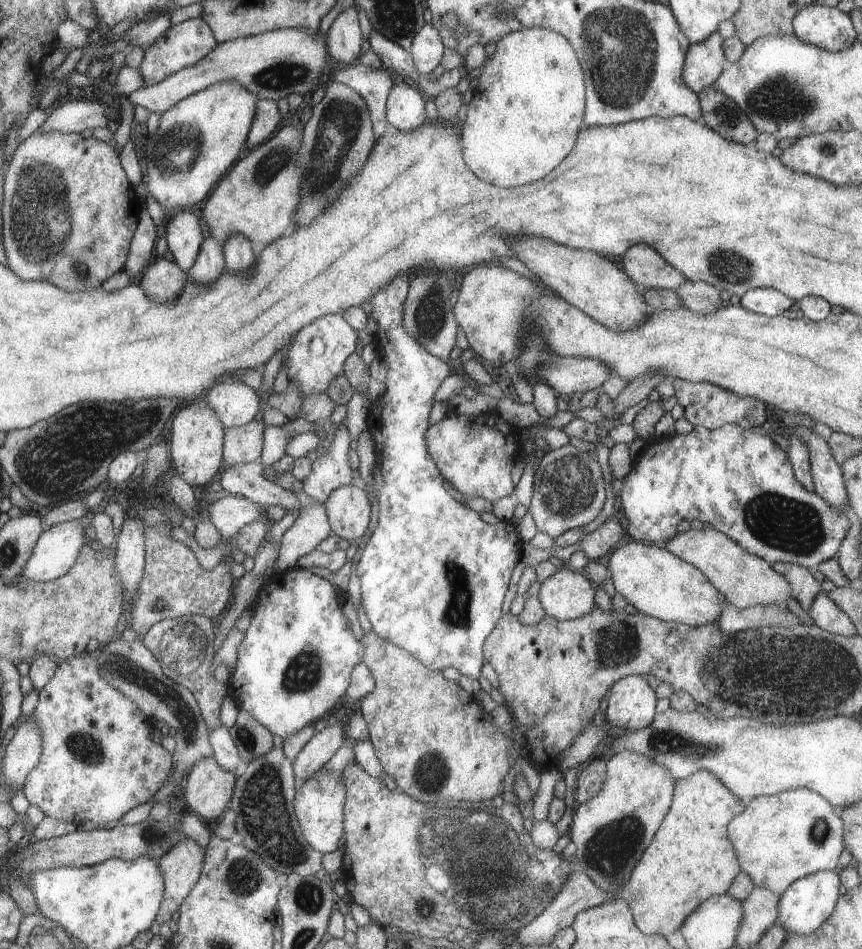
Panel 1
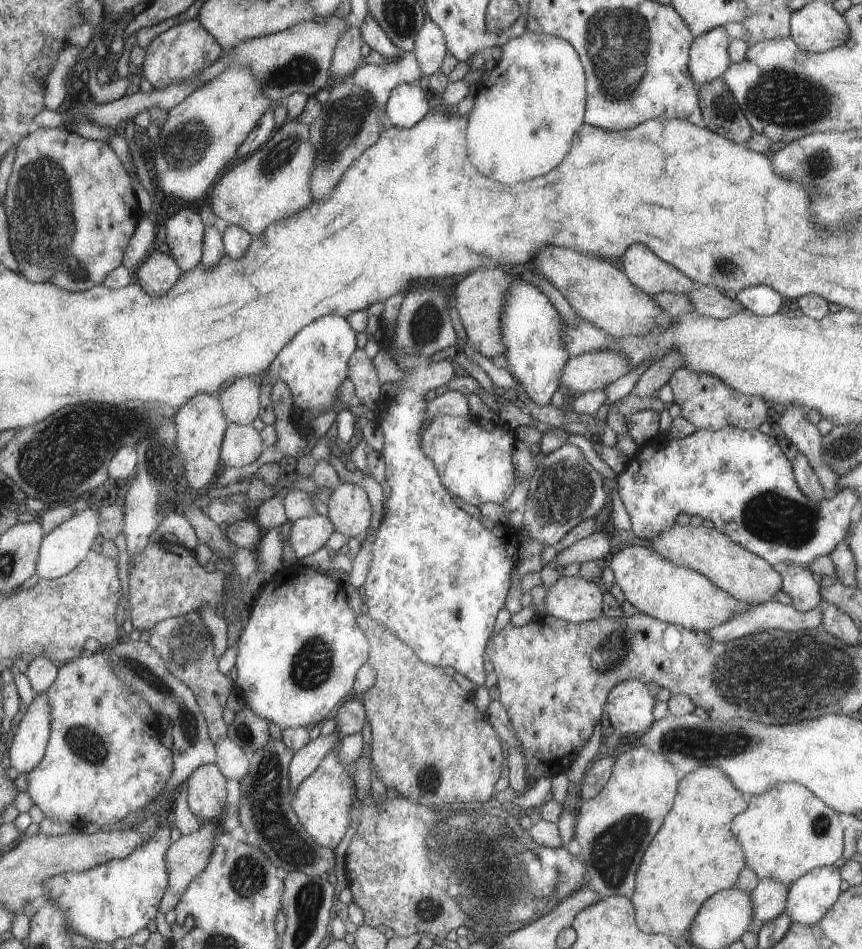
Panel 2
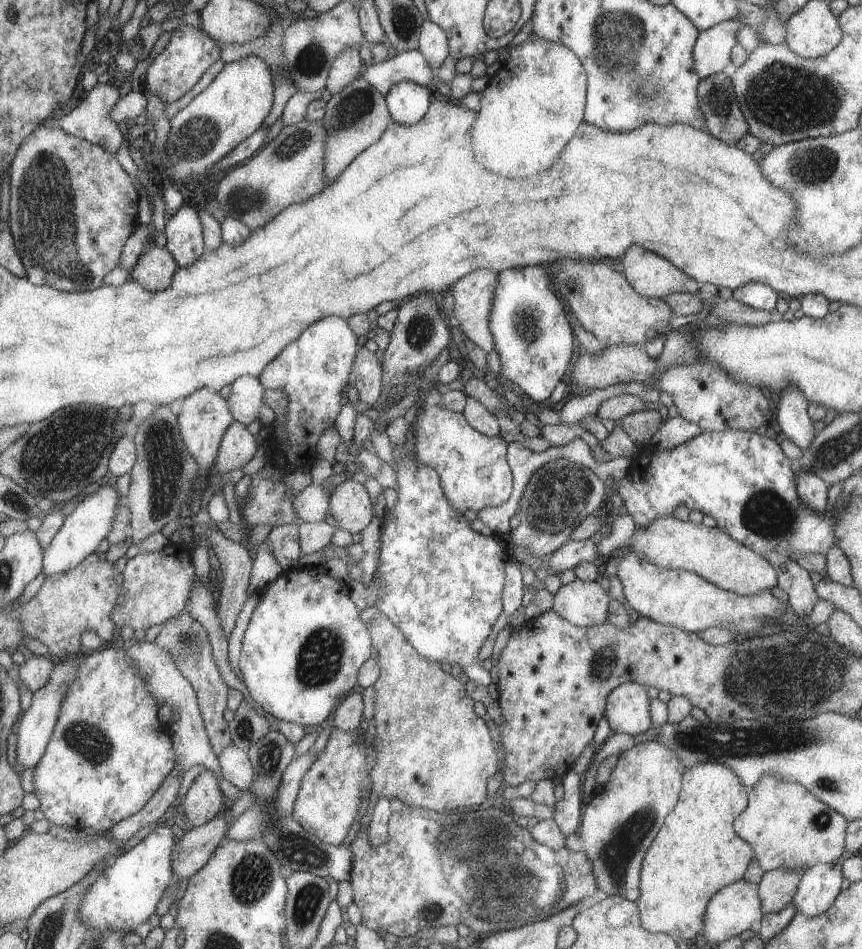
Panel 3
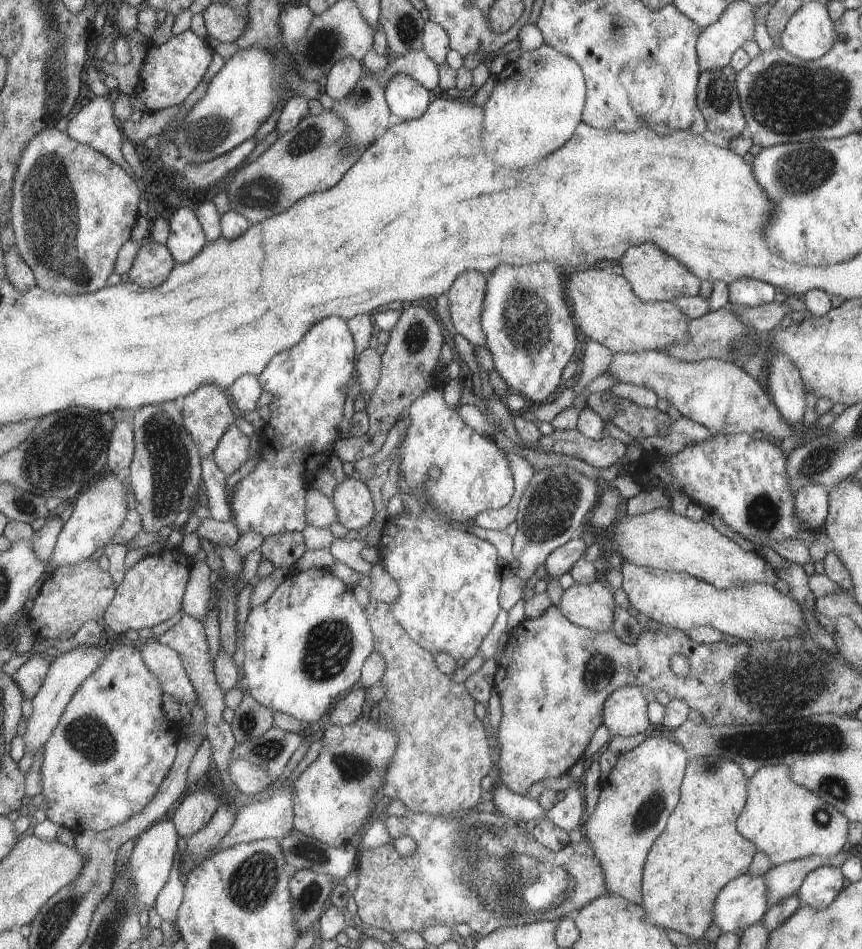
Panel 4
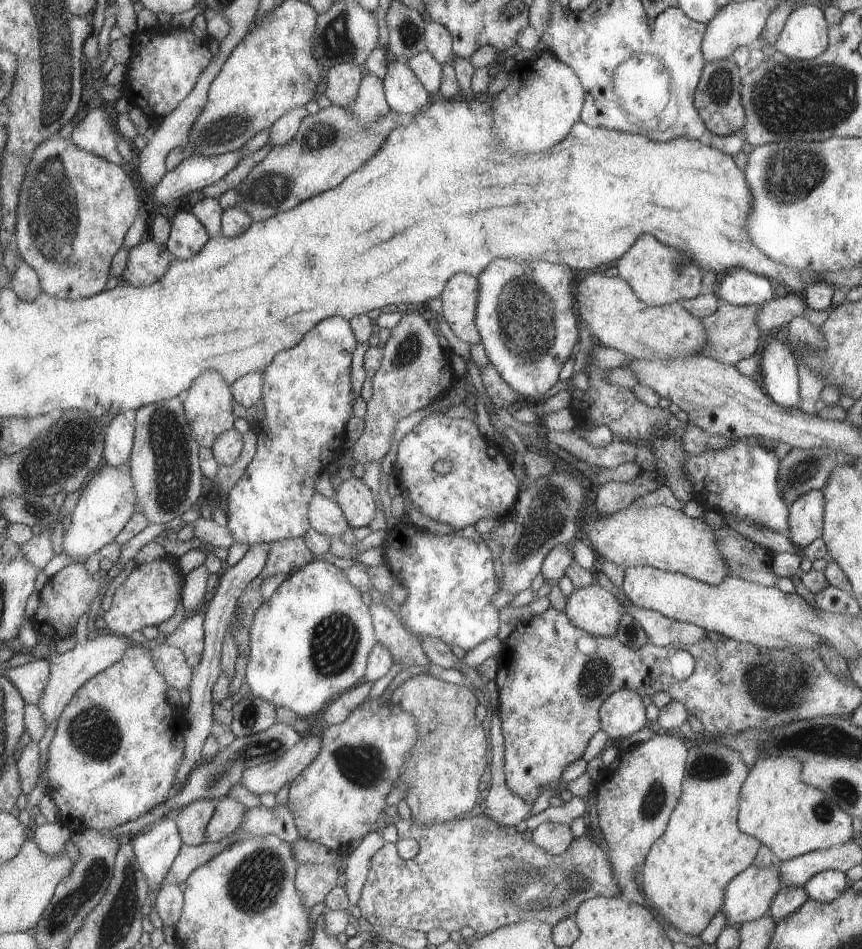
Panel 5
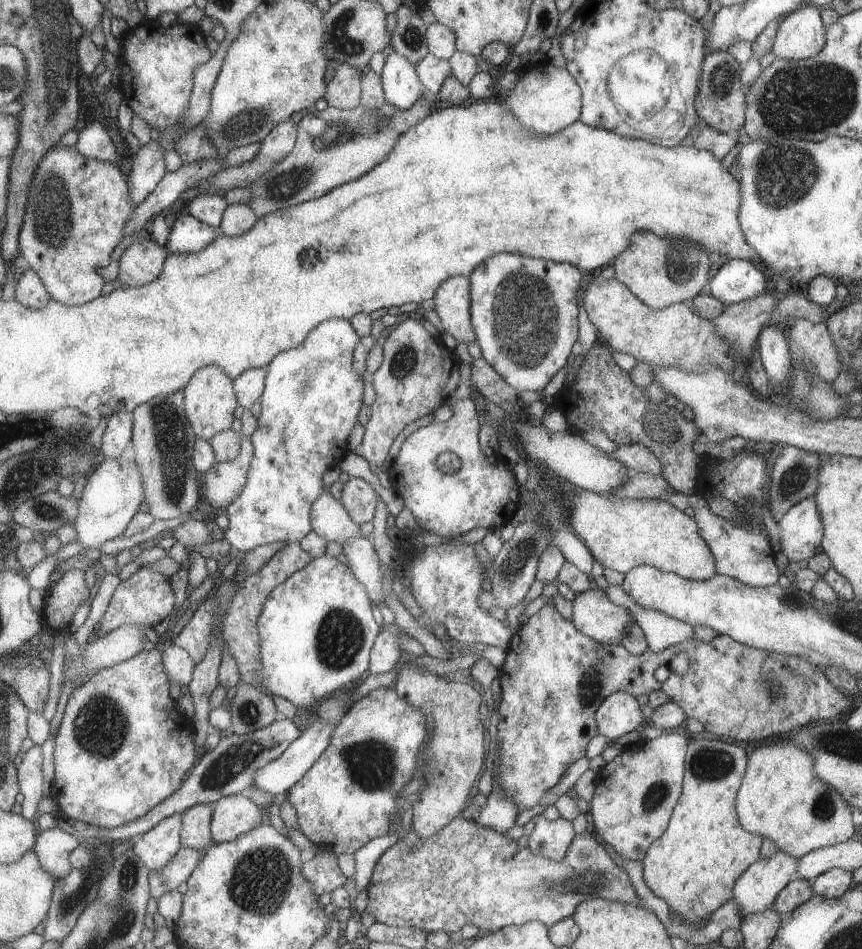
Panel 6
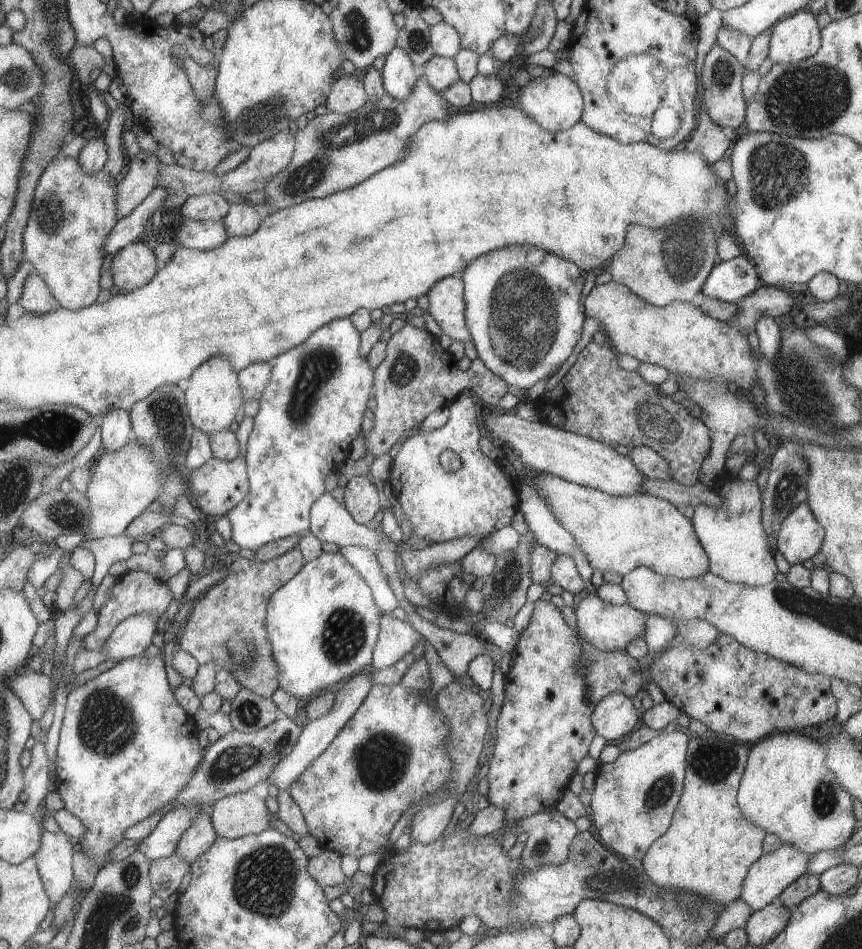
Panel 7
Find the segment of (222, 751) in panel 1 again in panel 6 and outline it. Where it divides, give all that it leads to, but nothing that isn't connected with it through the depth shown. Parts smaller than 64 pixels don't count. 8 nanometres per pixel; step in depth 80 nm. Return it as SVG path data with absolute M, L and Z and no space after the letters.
M315 720L305 728L300 735L285 748L285 750L271 762L265 763L263 768L255 771L252 787L257 791L264 791L273 794L286 794L308 770L309 767L321 756L321 753L328 747L329 739L337 721Z

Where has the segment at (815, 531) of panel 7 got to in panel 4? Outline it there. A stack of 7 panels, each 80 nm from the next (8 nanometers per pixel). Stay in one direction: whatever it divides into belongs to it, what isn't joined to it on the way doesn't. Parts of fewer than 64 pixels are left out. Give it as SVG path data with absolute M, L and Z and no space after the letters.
M803 485L795 492L794 506L798 518L806 523L807 527L817 529L826 520L828 490L821 485Z

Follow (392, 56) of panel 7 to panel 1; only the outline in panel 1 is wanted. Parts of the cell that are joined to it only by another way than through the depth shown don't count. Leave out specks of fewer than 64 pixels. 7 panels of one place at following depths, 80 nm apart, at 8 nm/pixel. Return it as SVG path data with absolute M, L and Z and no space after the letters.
M400 80L390 88L386 98L386 121L389 129L410 131L416 129L425 117L425 102L417 86Z

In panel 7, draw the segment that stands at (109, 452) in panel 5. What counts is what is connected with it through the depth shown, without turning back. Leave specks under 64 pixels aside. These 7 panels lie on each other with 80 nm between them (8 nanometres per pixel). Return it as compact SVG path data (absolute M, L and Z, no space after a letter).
M115 409L102 418L101 436L106 451L123 448L133 435L132 414L127 409Z

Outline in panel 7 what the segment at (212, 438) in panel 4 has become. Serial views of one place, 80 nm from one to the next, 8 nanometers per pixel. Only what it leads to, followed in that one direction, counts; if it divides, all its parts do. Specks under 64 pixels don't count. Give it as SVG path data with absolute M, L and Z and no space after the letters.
M211 355L190 374L187 382L185 399L193 427L206 435L227 430L241 406L241 391L230 360L225 355Z

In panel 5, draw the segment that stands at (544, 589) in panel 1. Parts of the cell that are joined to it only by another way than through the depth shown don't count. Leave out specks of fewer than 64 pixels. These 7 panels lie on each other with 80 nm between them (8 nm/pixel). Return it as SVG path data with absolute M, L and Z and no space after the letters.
M593 584L573 589L566 598L564 613L589 636L615 637L624 608L611 593Z

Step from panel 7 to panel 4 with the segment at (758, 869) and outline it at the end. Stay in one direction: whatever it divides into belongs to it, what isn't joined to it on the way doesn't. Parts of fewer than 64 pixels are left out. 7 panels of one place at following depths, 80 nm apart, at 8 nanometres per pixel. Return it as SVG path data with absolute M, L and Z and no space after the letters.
M745 873L732 878L719 892L712 923L721 933L743 930L761 920L768 907L764 876Z

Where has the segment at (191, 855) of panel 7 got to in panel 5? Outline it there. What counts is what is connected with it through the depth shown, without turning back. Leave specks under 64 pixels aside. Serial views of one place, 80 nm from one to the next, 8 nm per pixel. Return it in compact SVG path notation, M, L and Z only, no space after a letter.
M211 799L194 800L173 814L177 822L182 844L201 845L205 842L206 826L214 814L215 801Z

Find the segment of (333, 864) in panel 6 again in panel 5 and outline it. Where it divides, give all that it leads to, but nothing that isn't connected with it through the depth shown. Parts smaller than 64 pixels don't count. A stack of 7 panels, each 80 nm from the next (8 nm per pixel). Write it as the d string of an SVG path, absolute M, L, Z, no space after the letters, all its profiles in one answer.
M304 862L297 868L295 874L294 885L295 888L301 893L301 902L305 908L311 908L314 904L323 901L325 896L331 888L341 883L341 874L332 864L310 863Z

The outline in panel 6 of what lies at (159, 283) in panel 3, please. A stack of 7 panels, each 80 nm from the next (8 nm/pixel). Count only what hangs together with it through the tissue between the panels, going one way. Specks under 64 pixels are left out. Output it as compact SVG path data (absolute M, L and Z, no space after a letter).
M140 237L129 245L121 255L120 282L127 287L142 287L161 273L167 250L154 241Z

